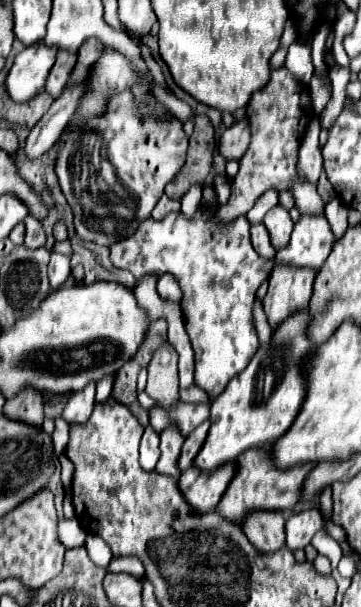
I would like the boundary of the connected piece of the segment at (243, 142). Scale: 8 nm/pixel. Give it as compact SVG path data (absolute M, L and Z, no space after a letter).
M235 122L229 130L223 132L219 140L219 154L227 160L239 160L249 146L249 134L247 134L247 122Z

